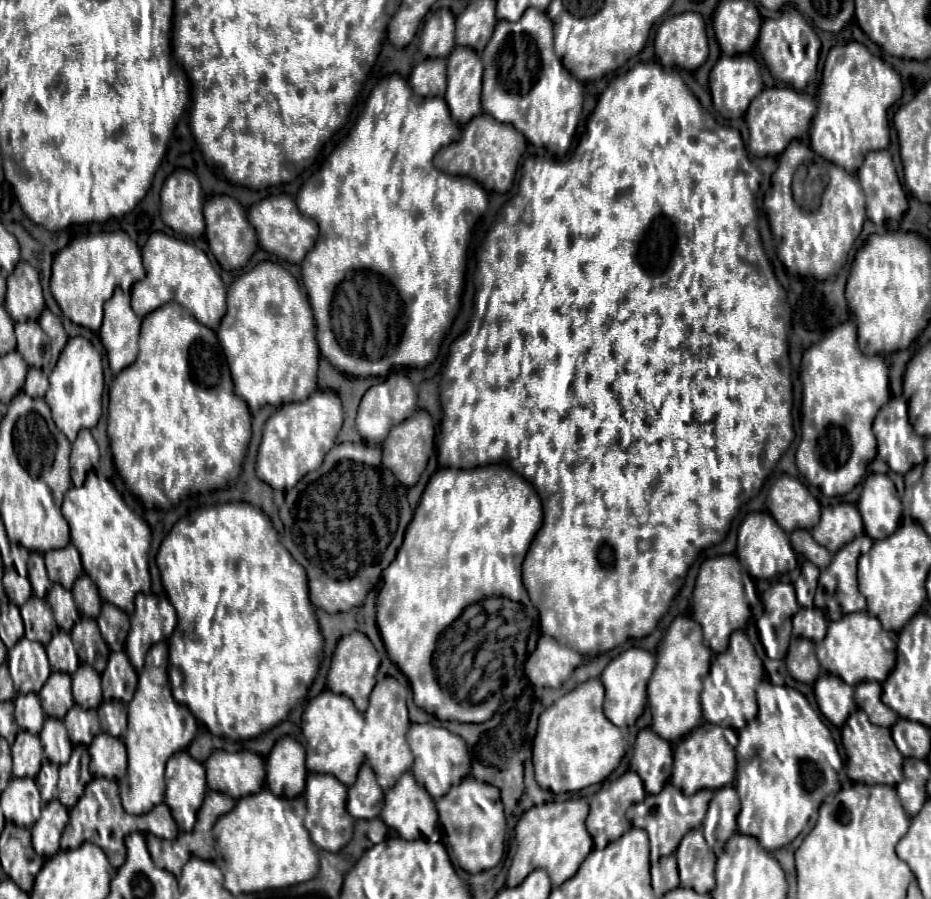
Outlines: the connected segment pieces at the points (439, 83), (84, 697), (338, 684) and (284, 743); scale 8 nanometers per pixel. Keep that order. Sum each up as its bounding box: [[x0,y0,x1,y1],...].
[[410,59,446,97],[72,665,102,709],[328,631,380,711],[266,735,306,799]]

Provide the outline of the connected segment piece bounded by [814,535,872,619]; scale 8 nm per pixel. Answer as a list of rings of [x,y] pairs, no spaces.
[[[862,535],[860,539],[854,539],[852,543],[846,543],[832,557],[832,563],[822,571],[820,581],[818,581],[818,589],[816,589],[816,597],[814,597],[814,605],[818,609],[822,609],[828,619],[838,619],[842,615],[866,609],[866,599],[860,595],[858,583],[856,583],[856,561],[870,547],[872,547],[872,539],[868,539],[868,535]]]

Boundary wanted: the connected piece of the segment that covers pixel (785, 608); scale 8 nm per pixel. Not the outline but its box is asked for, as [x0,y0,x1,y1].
[757,582,799,657]

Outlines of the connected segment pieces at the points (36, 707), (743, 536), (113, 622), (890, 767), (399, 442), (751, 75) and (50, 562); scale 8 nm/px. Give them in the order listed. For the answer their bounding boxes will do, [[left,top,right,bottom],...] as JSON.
[[14,693,44,735],[736,511,796,579],[96,603,130,651],[841,709,904,785],[382,411,434,487],[710,55,760,119],[44,543,84,589]]

